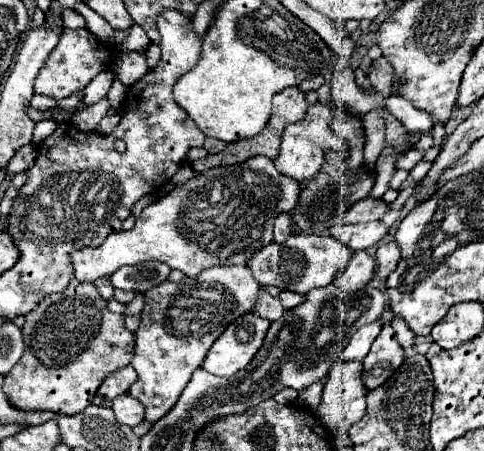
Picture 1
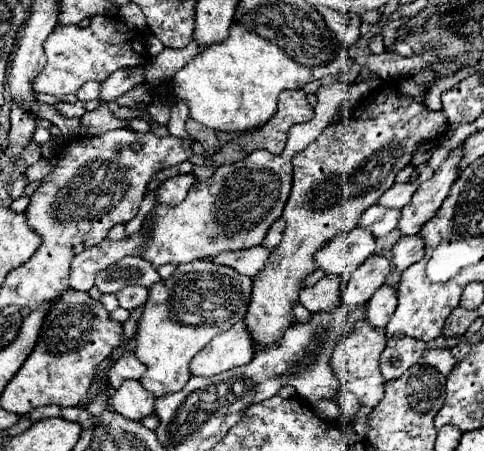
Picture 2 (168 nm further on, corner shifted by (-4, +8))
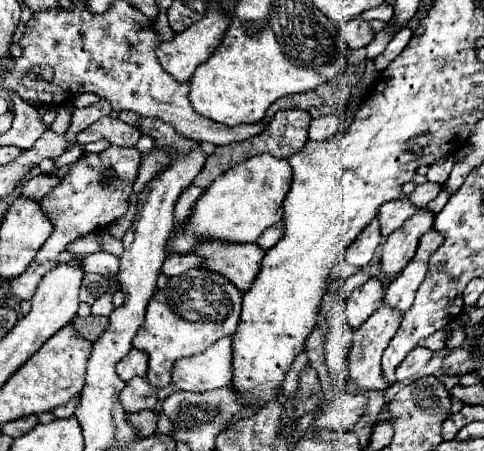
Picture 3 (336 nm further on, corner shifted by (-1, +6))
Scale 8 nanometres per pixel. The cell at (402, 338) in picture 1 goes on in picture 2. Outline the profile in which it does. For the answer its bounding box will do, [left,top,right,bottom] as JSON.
[424,350,456,376]

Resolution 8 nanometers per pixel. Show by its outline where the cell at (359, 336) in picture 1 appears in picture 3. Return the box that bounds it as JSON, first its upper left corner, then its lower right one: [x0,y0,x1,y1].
[383,262,427,312]

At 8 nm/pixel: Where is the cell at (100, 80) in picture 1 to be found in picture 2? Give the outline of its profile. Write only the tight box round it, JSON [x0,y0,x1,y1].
[76,82,100,100]

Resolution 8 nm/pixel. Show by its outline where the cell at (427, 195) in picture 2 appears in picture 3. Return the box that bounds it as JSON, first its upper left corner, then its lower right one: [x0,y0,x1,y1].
[381,208,435,282]

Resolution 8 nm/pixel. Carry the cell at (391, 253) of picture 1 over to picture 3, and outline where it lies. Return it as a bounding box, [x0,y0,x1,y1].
[413,230,443,262]

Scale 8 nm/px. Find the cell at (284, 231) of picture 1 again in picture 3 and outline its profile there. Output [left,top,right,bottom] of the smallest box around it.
[257,222,283,250]

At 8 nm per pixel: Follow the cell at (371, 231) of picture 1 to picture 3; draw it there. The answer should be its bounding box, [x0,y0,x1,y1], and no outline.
[377,198,417,236]

